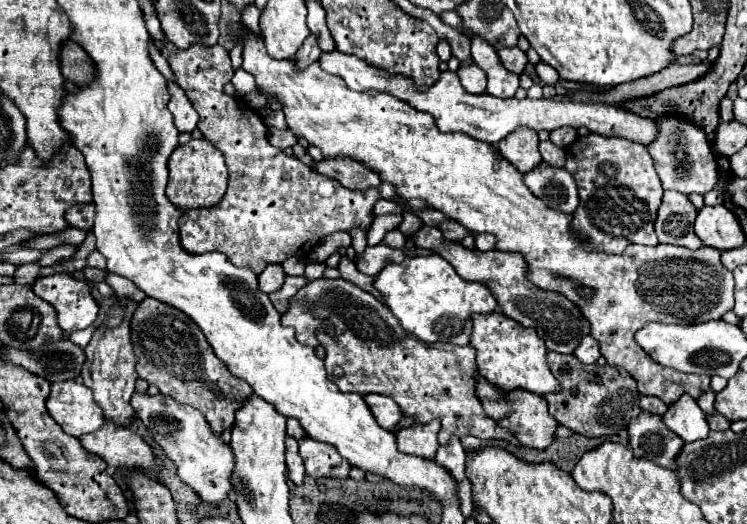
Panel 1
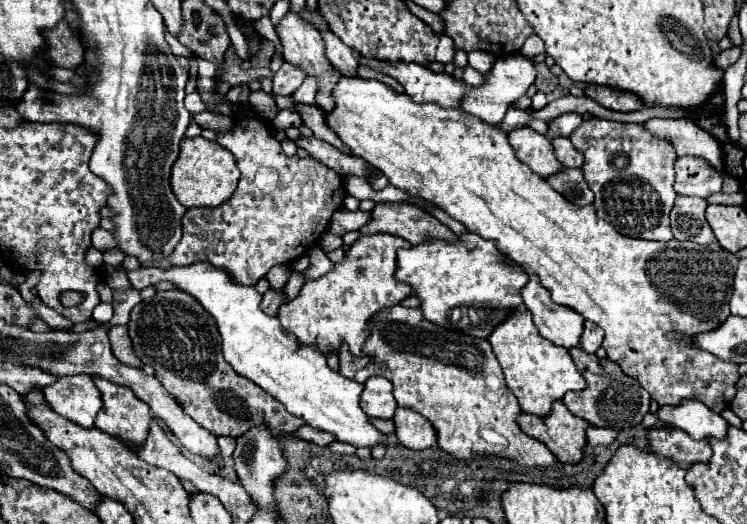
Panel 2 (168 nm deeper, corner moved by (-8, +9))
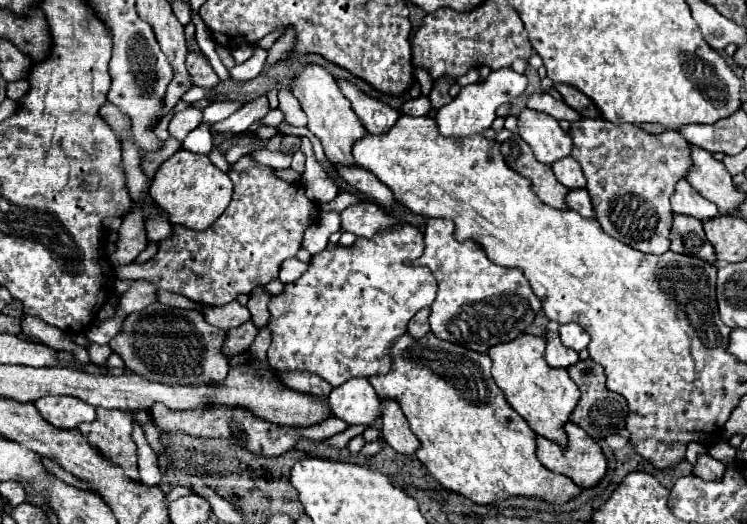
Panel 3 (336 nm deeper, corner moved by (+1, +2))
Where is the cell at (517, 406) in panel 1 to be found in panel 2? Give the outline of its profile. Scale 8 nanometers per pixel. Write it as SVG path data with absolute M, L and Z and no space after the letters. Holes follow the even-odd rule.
M555 402L551 418L535 418L533 414L521 414L519 426L531 438L543 442L559 462L579 462L587 444L585 430L589 424L583 418L573 416L563 402Z

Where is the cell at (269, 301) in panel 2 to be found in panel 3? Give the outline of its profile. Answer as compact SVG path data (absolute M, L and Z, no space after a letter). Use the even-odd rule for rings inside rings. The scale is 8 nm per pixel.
M248 319L246 323L242 323L240 327L230 329L228 341L226 341L224 347L222 347L222 353L224 353L224 355L230 355L230 353L246 351L246 349L252 345L256 333L258 333L258 327L252 323L252 319Z

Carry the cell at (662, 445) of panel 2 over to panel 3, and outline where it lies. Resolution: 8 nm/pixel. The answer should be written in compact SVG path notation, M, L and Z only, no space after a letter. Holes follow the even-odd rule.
M702 453L698 455L698 461L696 465L692 467L694 475L702 477L704 481L714 481L714 479L720 479L722 473L724 473L724 463L722 461L716 461L712 455L708 453Z

